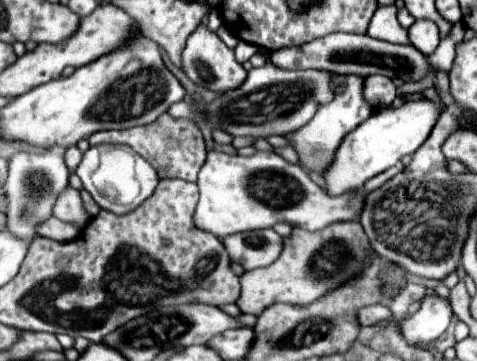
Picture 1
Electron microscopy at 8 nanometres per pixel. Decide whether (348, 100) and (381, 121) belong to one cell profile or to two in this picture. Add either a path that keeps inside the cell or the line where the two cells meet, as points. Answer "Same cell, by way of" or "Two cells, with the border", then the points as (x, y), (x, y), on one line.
Two cells, with the border (322, 175), (323, 171), (333, 160), (340, 142), (363, 121), (369, 119), (375, 112), (375, 109)

